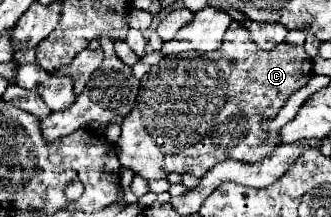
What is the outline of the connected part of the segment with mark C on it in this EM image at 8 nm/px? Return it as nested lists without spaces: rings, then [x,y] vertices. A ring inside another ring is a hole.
[[[233,20],[225,32],[221,47],[215,52],[215,60],[209,60],[197,52],[185,56],[165,56],[141,78],[139,98],[131,114],[121,122],[121,138],[117,142],[119,162],[129,166],[145,180],[167,178],[171,172],[203,178],[207,170],[227,158],[255,164],[281,144],[279,132],[263,130],[261,120],[273,120],[289,96],[309,84],[311,76],[313,60],[305,54],[303,46],[289,46],[281,42],[269,52],[261,50],[251,40],[249,30]]]

